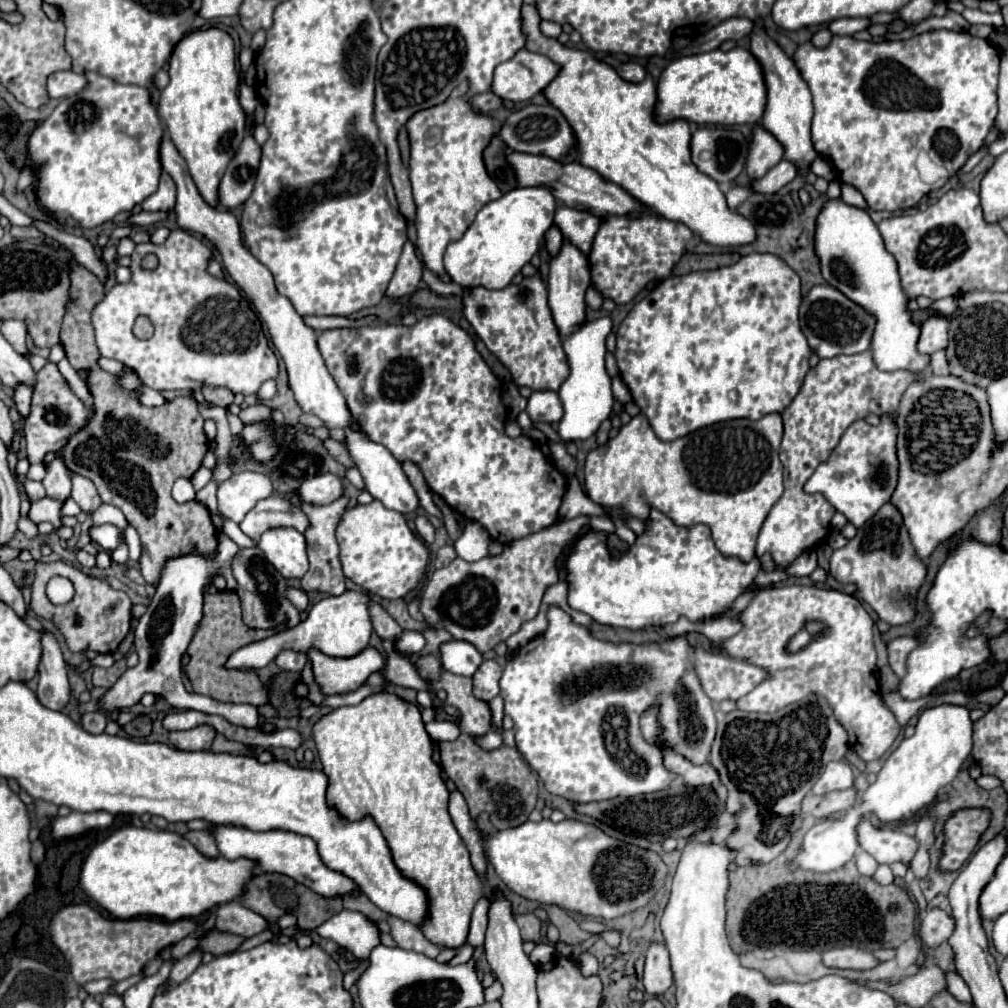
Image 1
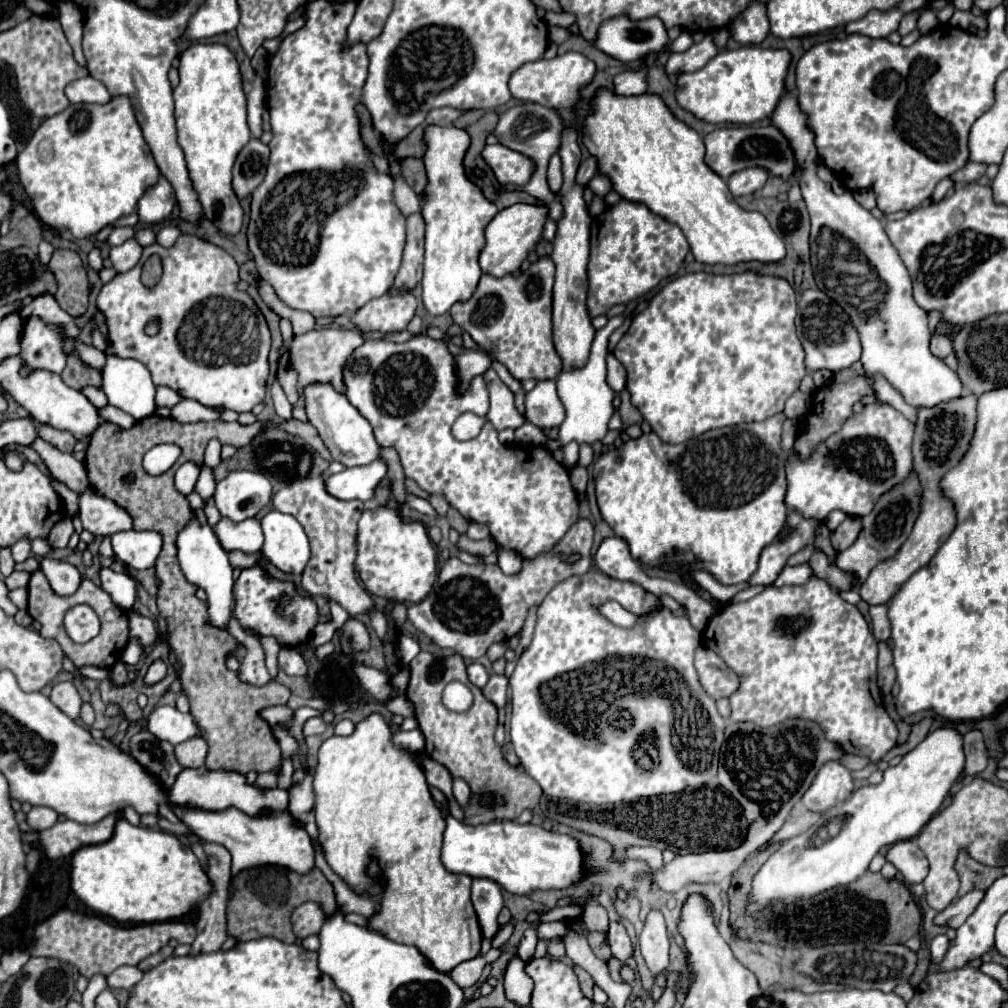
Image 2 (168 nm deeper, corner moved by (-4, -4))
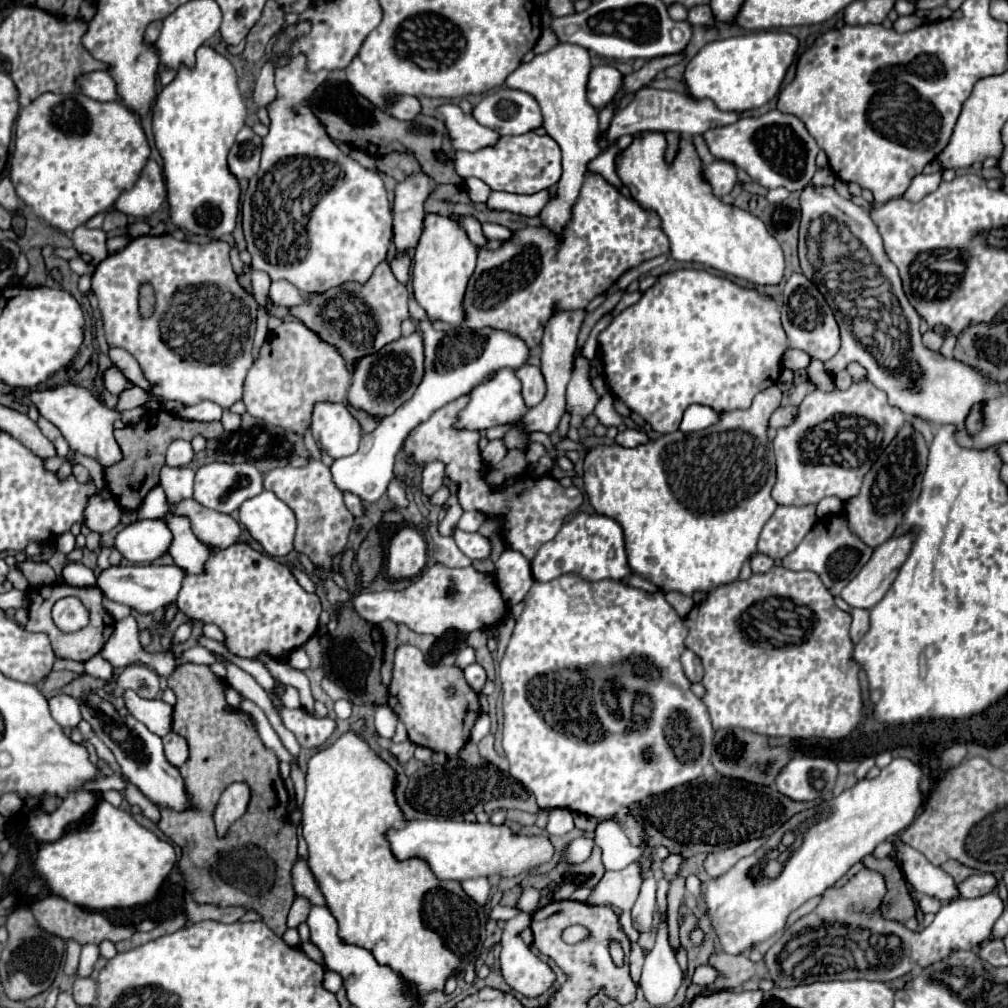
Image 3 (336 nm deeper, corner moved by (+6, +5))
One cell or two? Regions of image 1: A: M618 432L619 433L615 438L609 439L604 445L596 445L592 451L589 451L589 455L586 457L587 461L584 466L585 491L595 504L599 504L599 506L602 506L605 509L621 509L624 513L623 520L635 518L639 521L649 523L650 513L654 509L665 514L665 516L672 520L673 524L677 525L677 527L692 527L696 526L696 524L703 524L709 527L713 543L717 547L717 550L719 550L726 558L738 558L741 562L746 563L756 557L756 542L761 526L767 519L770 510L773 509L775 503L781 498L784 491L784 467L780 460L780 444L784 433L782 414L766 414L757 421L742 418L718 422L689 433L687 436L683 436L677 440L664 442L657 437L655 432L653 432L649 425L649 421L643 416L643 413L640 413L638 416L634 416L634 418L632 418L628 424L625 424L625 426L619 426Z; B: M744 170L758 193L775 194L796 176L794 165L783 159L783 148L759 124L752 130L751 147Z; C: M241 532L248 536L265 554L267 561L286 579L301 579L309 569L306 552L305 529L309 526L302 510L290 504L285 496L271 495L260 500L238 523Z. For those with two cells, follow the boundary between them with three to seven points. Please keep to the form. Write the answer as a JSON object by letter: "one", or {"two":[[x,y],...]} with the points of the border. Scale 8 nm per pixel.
{"A":"one","B":{"two":[[782,159],[759,179],[753,181]]},"C":{"two":[[303,533],[289,526],[269,527],[256,543]]}}

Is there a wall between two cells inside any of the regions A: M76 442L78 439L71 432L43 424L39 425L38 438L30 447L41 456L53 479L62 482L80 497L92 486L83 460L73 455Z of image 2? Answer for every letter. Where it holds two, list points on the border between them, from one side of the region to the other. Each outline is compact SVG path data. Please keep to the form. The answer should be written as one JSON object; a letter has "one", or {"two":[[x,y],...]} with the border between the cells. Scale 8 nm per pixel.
{"A":{"two":[[38,437],[61,451],[72,454]]}}

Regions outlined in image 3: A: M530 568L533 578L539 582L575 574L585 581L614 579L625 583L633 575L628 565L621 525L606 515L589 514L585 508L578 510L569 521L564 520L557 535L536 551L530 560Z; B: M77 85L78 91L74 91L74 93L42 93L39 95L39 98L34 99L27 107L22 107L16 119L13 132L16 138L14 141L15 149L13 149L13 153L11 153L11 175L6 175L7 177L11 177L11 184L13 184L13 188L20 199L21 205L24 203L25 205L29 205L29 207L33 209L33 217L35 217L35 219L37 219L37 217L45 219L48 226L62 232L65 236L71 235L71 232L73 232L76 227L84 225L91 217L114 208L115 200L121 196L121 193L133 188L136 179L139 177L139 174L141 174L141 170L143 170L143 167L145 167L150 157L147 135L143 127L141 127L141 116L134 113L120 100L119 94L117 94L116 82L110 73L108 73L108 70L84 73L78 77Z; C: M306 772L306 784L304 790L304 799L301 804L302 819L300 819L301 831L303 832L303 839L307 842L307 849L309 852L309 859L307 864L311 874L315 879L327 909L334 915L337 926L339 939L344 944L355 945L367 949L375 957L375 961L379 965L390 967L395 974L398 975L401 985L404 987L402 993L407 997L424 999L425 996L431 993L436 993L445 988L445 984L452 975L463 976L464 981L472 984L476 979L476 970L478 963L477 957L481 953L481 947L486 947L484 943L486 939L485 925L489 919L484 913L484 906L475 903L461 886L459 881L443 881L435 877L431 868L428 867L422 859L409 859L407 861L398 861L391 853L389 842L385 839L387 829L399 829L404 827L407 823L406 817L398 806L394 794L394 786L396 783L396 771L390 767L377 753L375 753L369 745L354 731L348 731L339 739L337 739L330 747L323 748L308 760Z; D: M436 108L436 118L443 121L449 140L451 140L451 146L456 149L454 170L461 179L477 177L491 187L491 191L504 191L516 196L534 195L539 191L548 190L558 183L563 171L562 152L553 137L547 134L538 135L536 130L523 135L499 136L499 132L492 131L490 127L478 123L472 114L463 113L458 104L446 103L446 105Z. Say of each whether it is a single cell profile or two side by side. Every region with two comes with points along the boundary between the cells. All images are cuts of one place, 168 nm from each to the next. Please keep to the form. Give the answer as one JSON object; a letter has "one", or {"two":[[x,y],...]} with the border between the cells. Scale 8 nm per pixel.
{"A":"one","B":{"two":[[78,90],[95,100],[120,100]]},"C":"one","D":{"two":[[500,136],[493,145],[483,146],[472,151],[456,150]]}}

